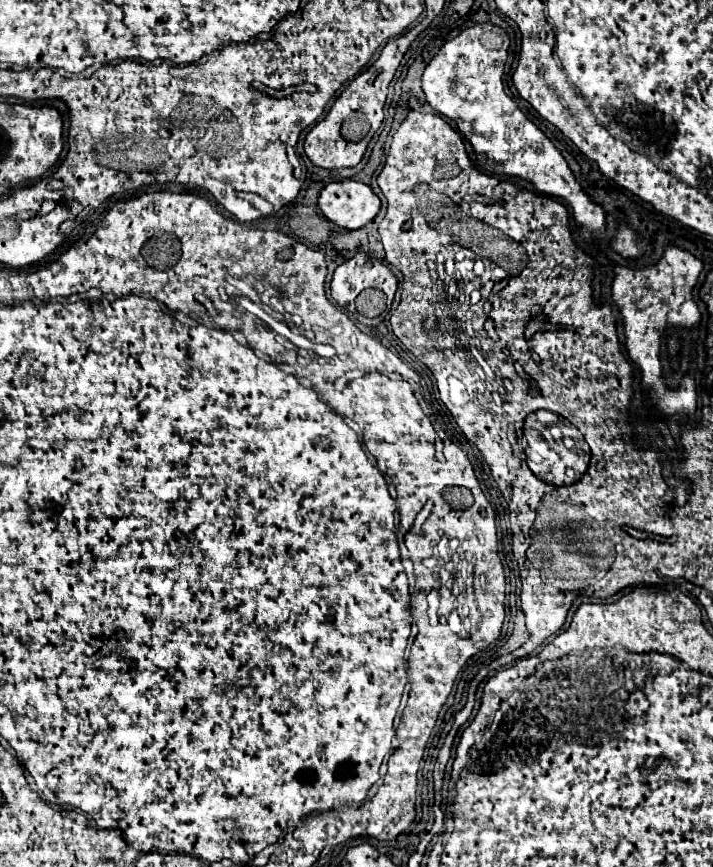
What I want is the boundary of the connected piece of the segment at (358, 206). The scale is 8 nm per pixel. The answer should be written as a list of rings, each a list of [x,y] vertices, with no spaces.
[[[349,179],[323,187],[317,207],[335,225],[345,229],[359,229],[375,219],[381,201],[369,185]]]

